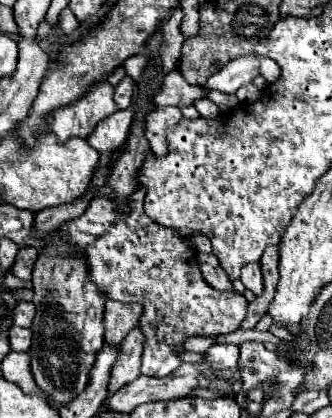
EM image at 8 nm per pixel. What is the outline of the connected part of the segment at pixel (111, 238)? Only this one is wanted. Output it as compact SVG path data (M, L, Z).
M137 188L125 202L129 212L121 212L117 208L117 200L109 196L93 198L93 204L85 210L83 216L69 220L67 224L59 226L57 234L73 244L89 264L89 280L97 284L109 300L119 300L123 304L141 304L143 314L139 320L139 328L143 330L143 366L141 372L145 376L167 376L181 364L181 354L185 352L183 344L189 336L219 336L239 330L245 314L247 314L247 300L239 292L217 292L209 288L205 280L201 280L201 272L197 268L195 252L183 244L181 234L177 230L169 230L165 226L155 224L143 210L145 188Z

